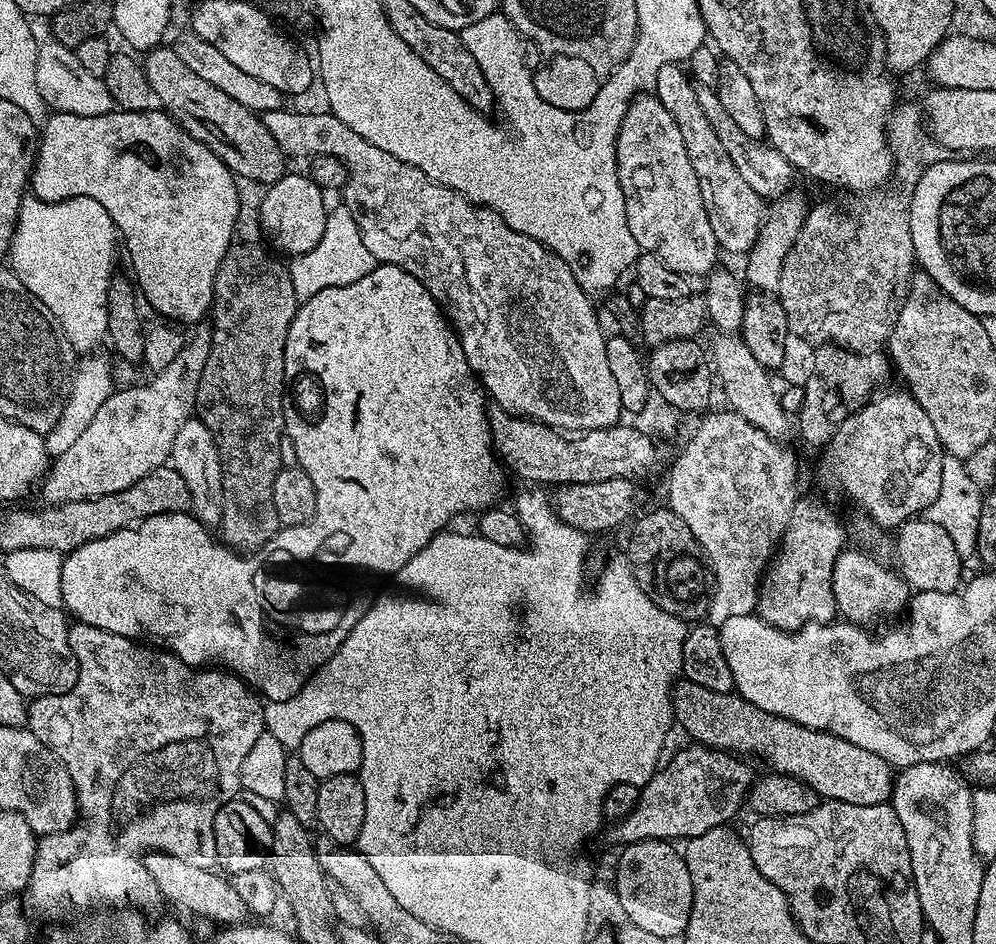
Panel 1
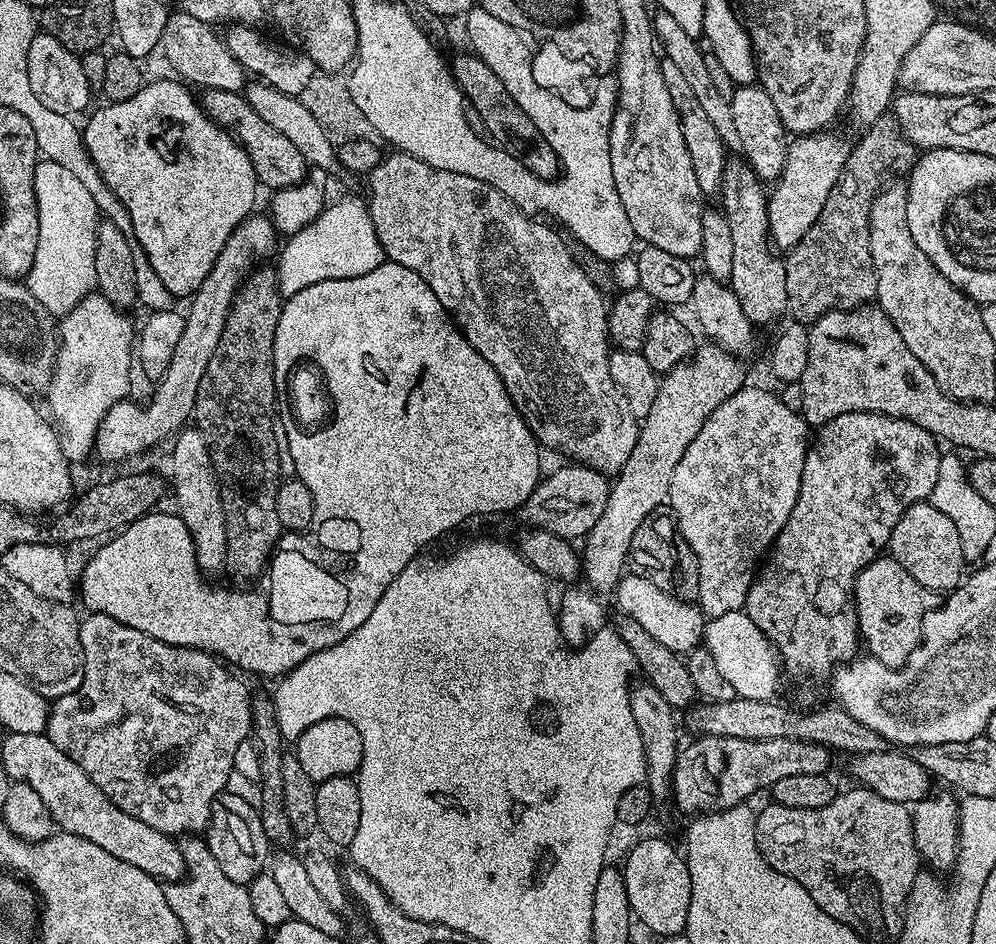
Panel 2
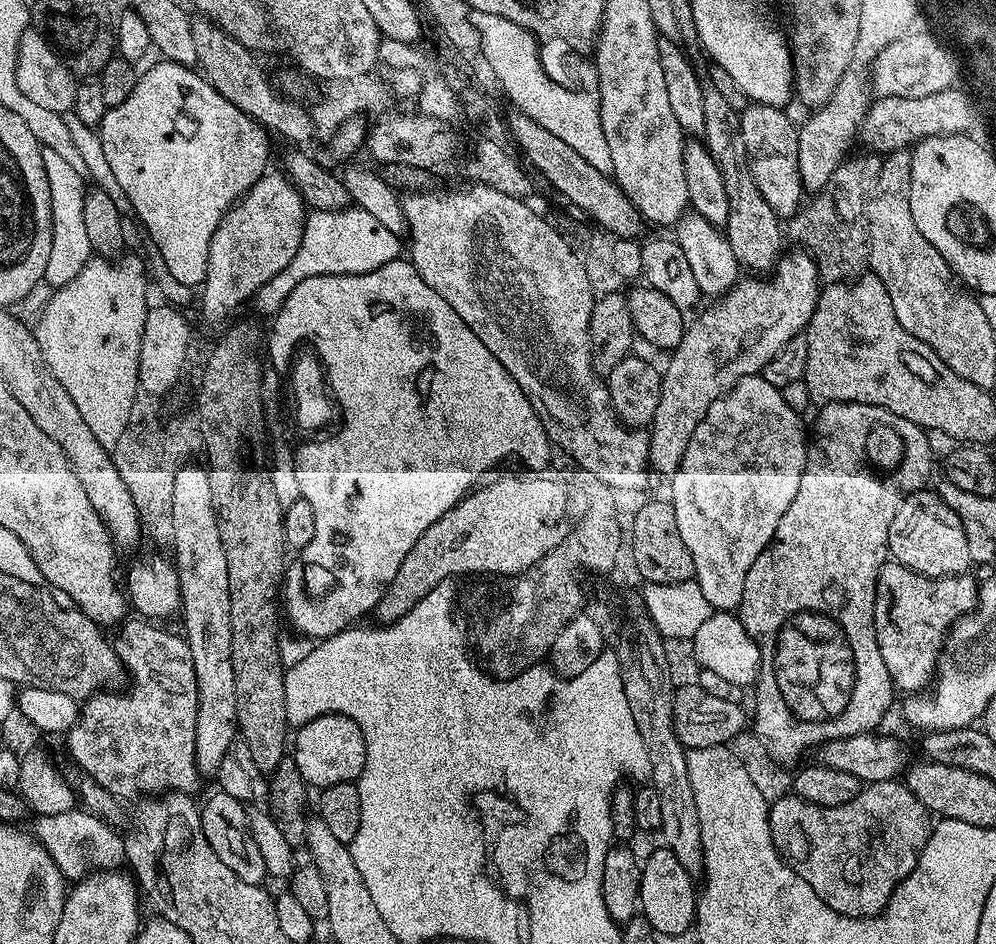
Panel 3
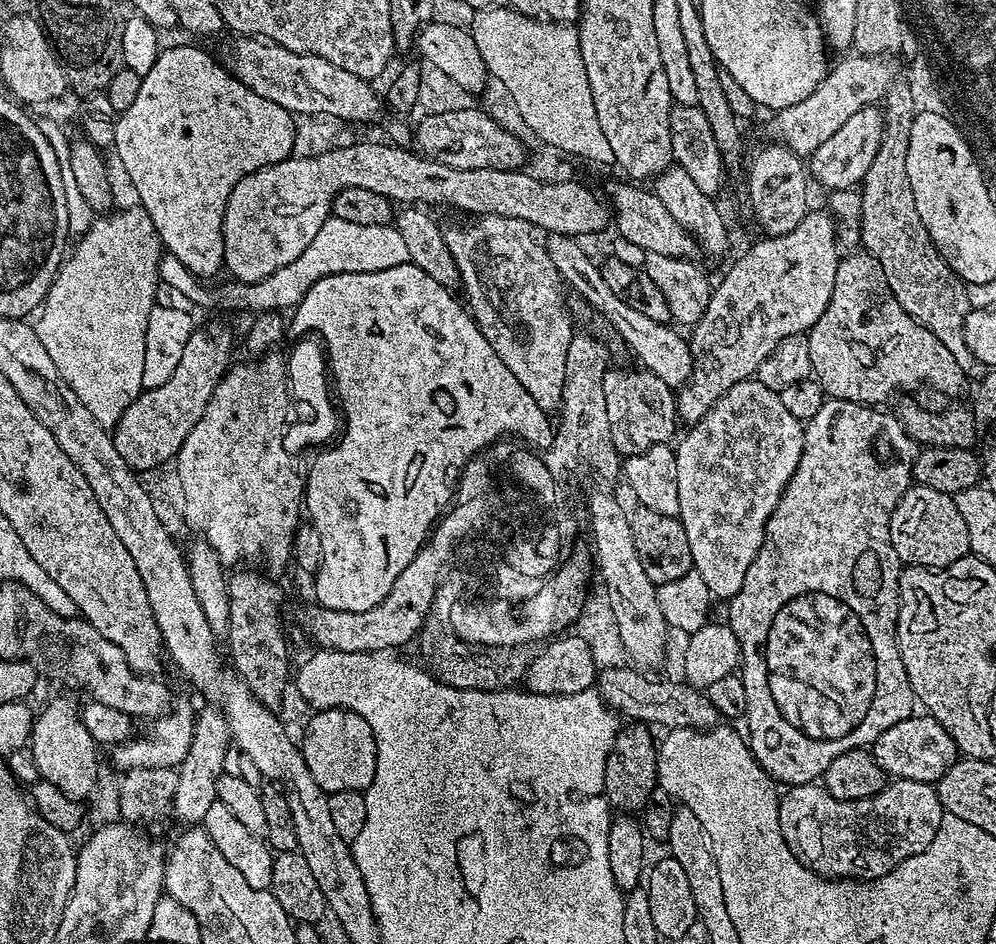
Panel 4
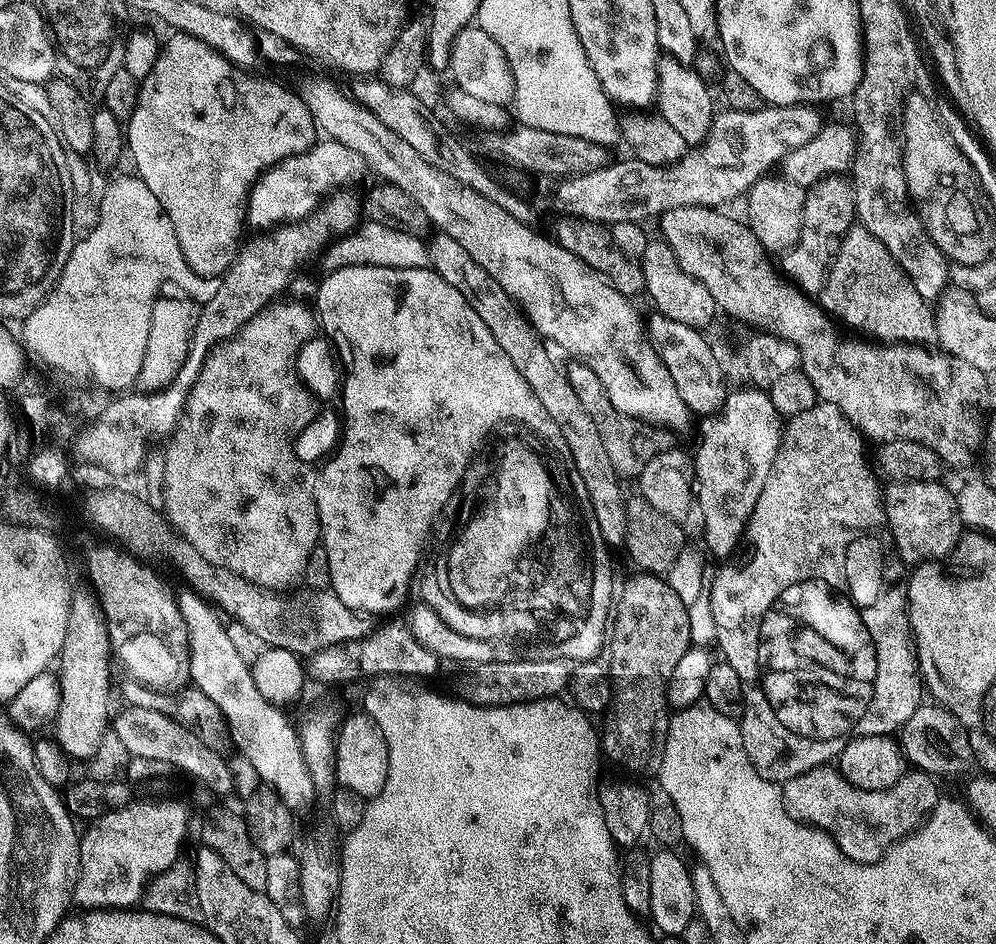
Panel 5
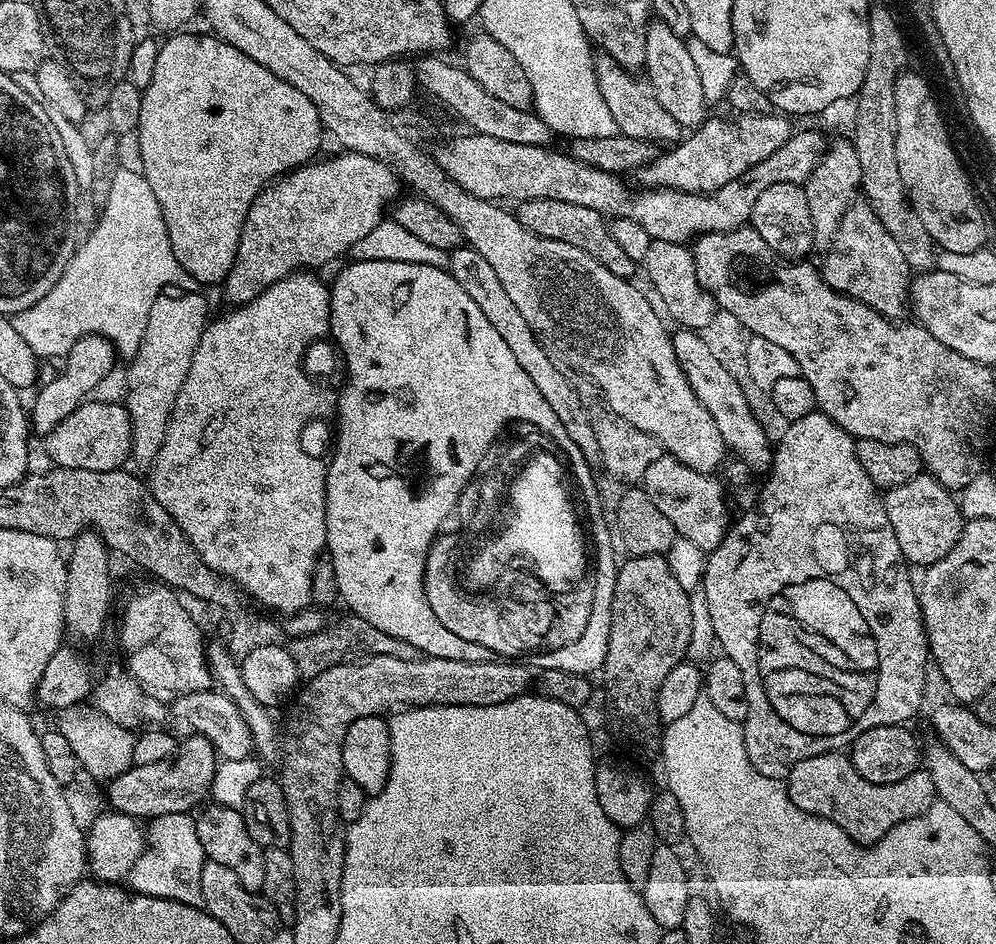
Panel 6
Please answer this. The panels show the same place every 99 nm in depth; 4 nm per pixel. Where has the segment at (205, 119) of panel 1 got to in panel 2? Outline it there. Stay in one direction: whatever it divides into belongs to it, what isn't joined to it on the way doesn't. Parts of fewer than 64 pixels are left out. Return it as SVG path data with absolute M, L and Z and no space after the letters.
M210 88L203 93L203 96L202 107L205 114L210 120L215 120L217 124L231 132L240 147L246 150L254 166L257 181L263 187L265 184L269 190L277 190L302 183L310 171L310 166L302 158L302 154L298 154L298 149L278 130L274 130L270 122L258 118L258 114L254 114L254 110L241 93Z

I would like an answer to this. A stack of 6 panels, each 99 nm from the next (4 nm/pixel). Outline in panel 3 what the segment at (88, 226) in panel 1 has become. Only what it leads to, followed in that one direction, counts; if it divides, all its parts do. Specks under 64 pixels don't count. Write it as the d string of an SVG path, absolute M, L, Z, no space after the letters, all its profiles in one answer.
M46 152L43 156L43 165L46 168L47 182L50 184L52 218L50 262L46 262L43 283L52 284L53 289L58 289L73 280L78 270L82 270L82 266L93 255L90 237L86 235L86 222L83 219L85 194L88 190L84 185L85 179L71 169L61 156Z

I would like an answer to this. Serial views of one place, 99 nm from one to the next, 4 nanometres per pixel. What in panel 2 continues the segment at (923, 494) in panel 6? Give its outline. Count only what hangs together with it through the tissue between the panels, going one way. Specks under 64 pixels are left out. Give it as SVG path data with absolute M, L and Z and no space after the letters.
M931 502L912 504L902 514L902 518L898 518L898 526L894 526L892 531L890 555L904 567L910 578L914 578L914 582L937 594L947 594L953 588L959 588L965 575L966 561L958 529Z

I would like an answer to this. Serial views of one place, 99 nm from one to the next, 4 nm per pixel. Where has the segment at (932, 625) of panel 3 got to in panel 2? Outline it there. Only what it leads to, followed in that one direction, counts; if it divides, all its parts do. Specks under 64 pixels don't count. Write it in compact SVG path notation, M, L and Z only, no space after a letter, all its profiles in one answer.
M888 554L877 556L856 575L854 599L863 647L867 655L887 668L901 668L908 663L908 656L920 645L920 627L926 614L938 604L937 593L914 582L904 567Z

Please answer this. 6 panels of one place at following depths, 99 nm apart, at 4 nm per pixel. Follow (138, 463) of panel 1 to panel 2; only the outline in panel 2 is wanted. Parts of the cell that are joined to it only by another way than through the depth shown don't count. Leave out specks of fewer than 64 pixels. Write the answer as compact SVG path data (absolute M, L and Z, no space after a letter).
M264 214L249 216L236 227L234 234L230 234L230 238L226 238L226 246L222 246L206 282L202 282L202 286L198 286L198 290L190 297L192 305L189 306L188 312L183 313L182 338L178 338L178 347L174 350L174 358L170 360L166 374L160 377L152 396L143 407L125 398L119 400L109 410L106 418L100 423L100 429L96 432L94 452L97 457L100 455L108 464L128 460L131 456L136 456L139 452L162 443L164 439L167 441L189 423L190 417L196 410L198 382L202 382L202 374L206 374L206 366L210 366L210 358L214 358L214 350L218 350L218 342L226 326L232 299L235 298L236 291L240 289L244 279L257 265L267 261L264 260L267 256L277 255L278 240L276 244L276 239L278 239L276 228L271 219Z

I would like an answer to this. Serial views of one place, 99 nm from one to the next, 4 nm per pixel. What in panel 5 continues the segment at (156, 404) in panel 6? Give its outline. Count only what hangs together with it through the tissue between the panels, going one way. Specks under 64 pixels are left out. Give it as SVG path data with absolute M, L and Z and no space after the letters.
M183 294L161 295L154 302L150 314L150 338L146 338L146 358L142 358L142 370L138 374L135 387L141 392L162 392L174 382L178 370L186 362L194 326L198 322L200 305L195 299Z

